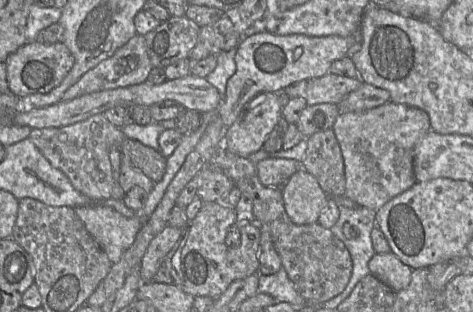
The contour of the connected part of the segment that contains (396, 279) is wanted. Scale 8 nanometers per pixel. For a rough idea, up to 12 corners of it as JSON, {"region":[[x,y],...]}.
{"region":[[375,254],[370,273],[395,292],[408,287],[412,268],[395,254]]}

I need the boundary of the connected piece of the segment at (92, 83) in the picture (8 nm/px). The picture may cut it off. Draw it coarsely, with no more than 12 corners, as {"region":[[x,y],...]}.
{"region":[[136,34],[88,70],[61,101],[141,84],[152,65]]}

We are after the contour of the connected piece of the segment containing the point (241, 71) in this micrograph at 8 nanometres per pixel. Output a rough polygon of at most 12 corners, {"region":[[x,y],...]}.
{"region":[[268,31],[244,37],[218,114],[321,77],[361,42]]}

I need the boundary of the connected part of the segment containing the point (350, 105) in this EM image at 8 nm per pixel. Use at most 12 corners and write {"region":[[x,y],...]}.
{"region":[[364,82],[337,105],[362,112],[391,101],[390,93]]}

